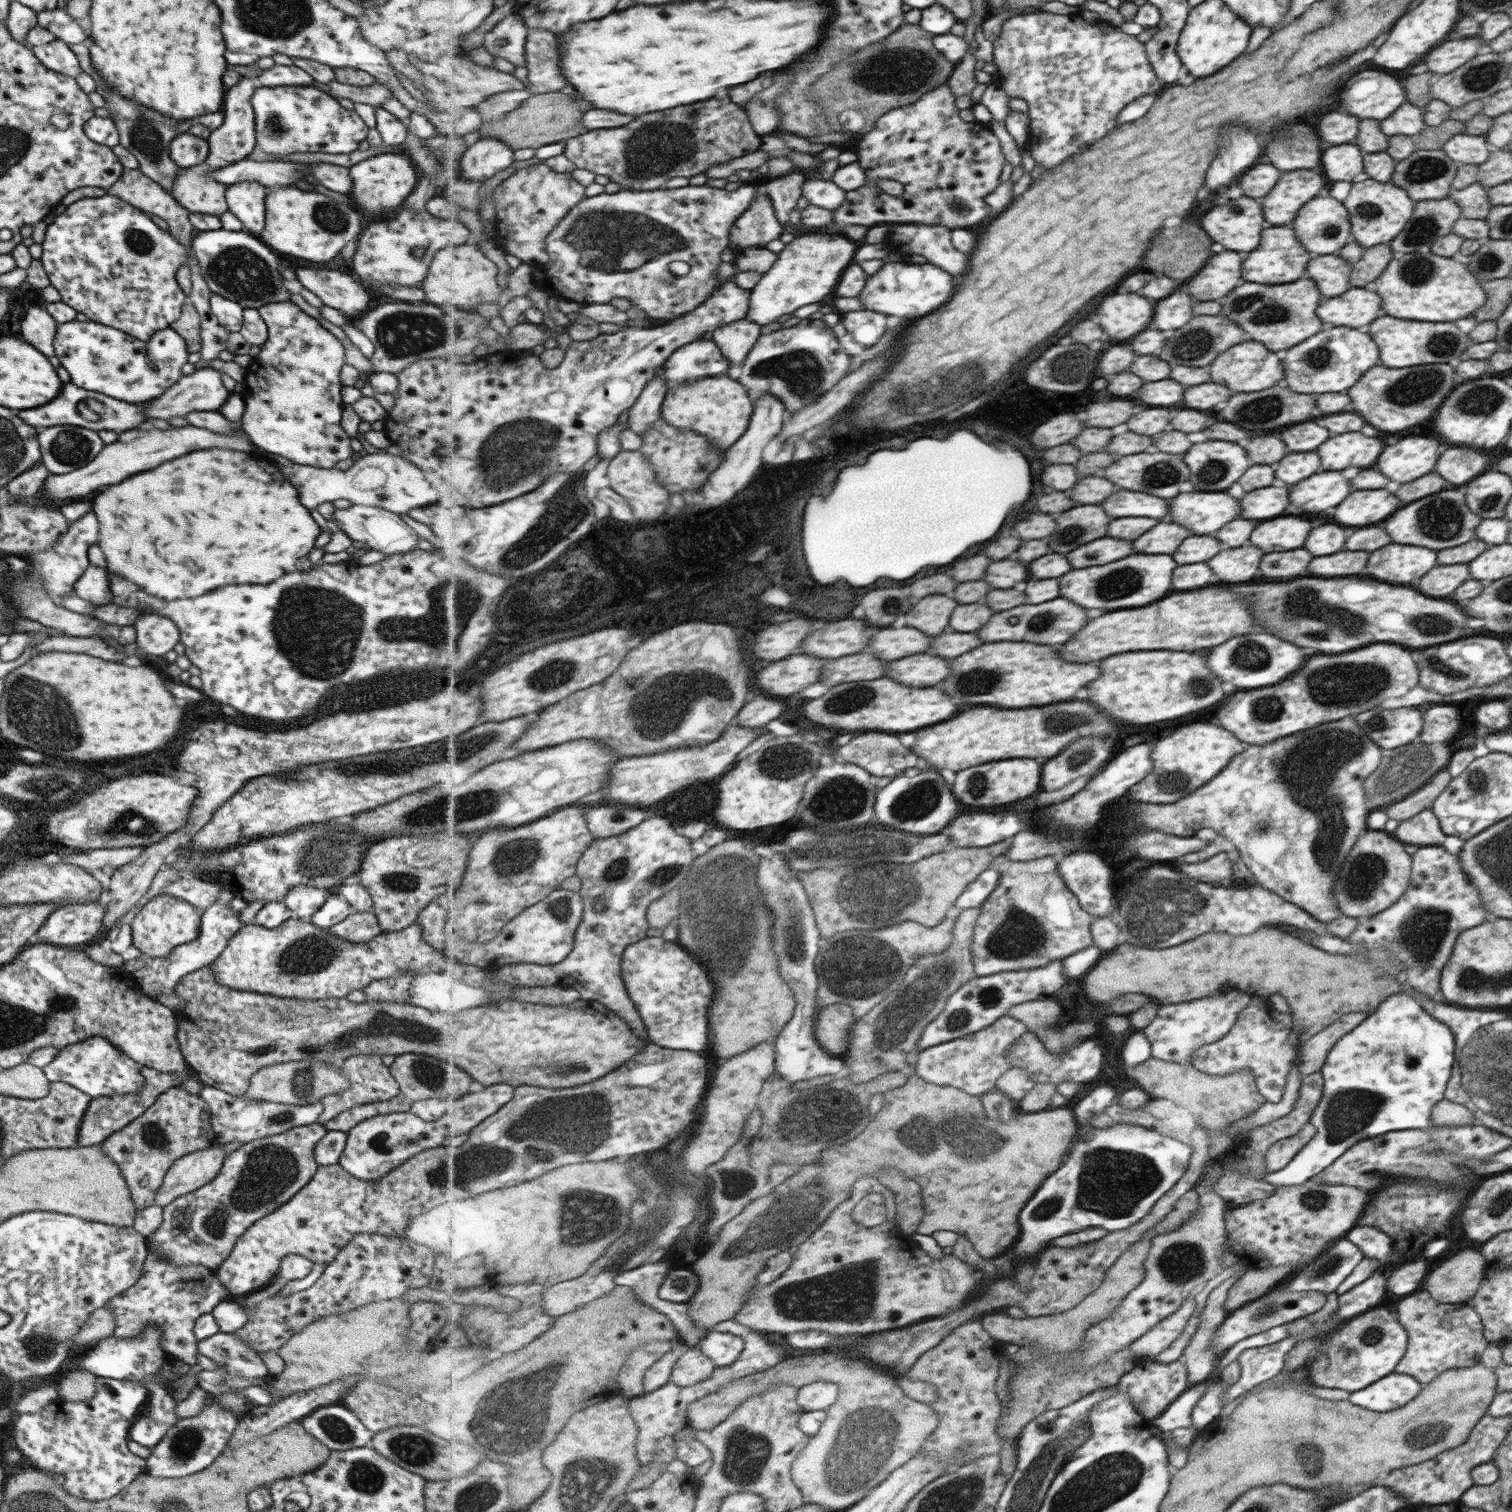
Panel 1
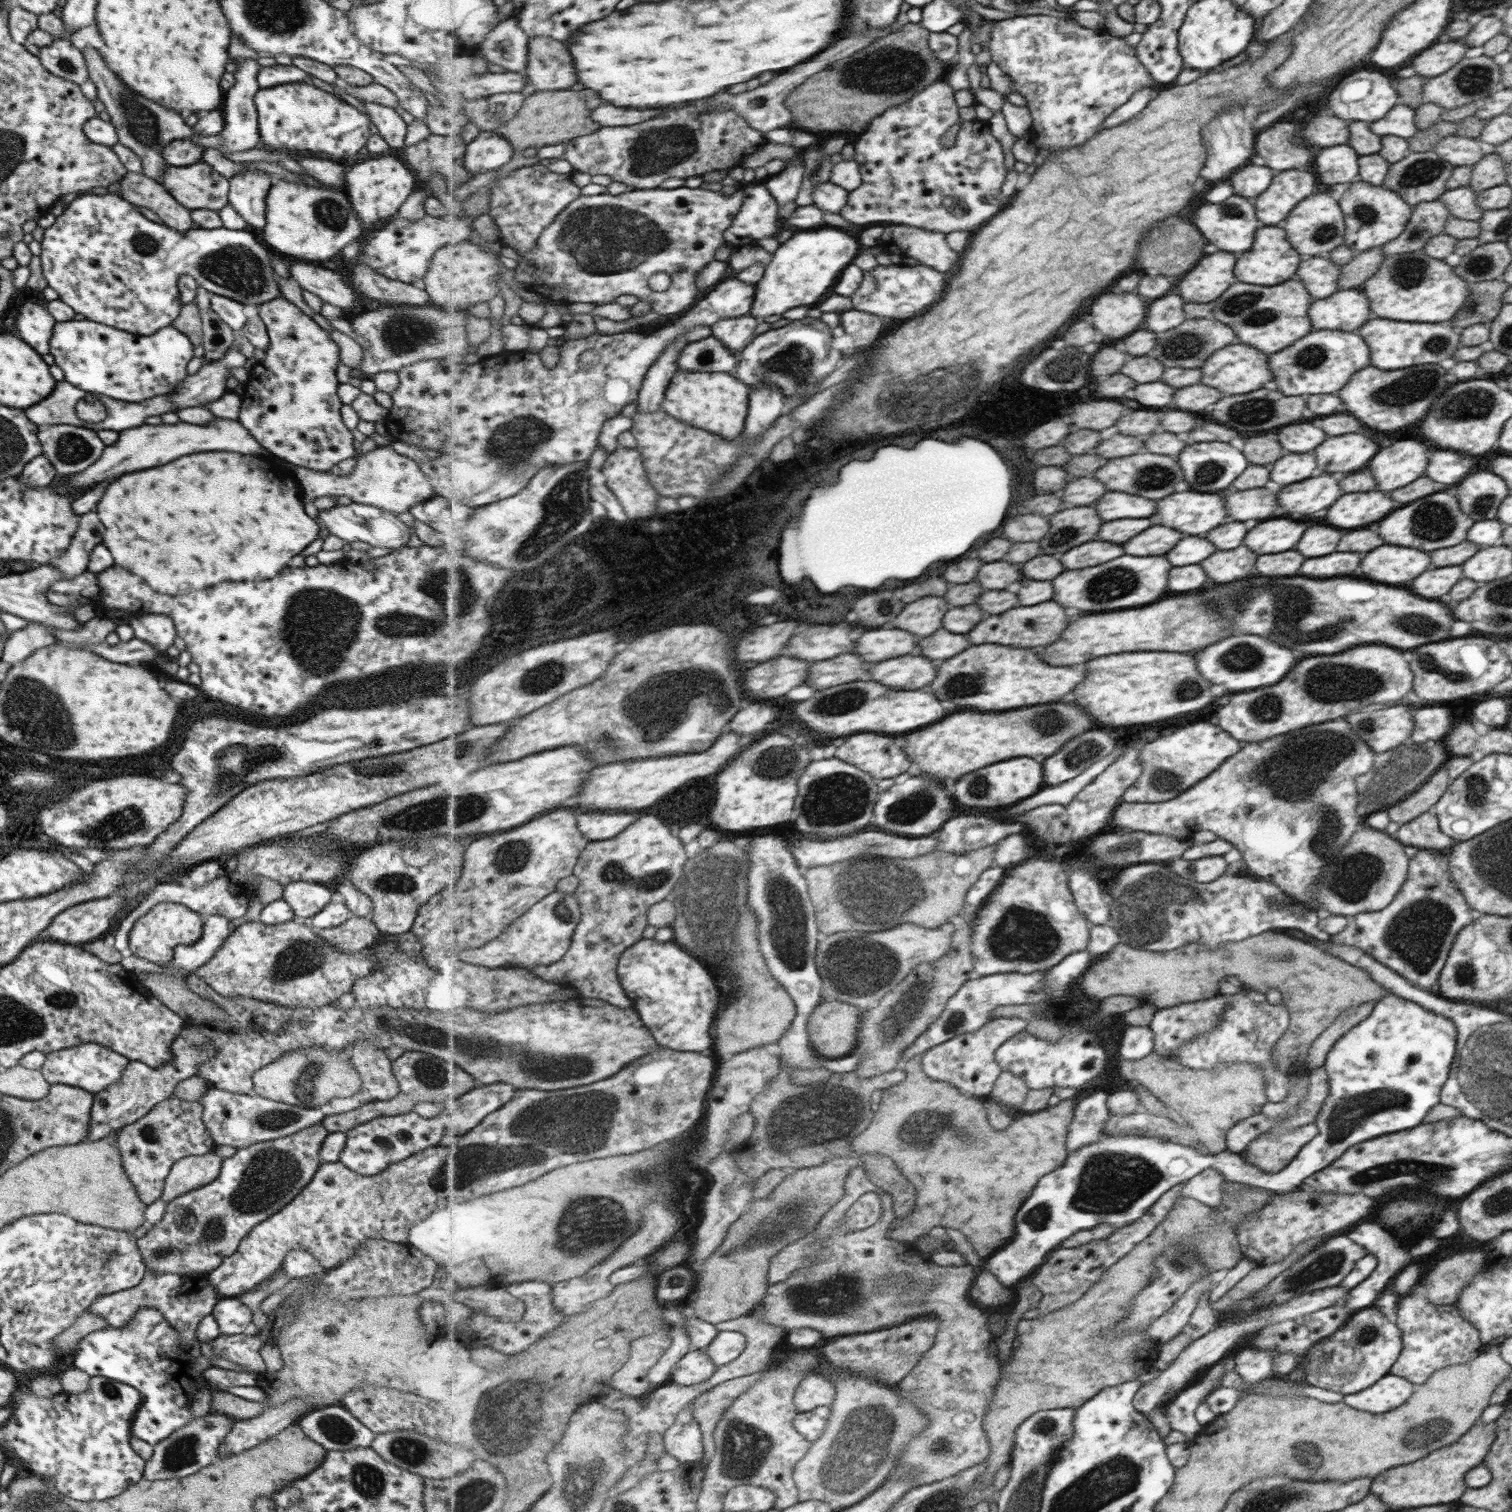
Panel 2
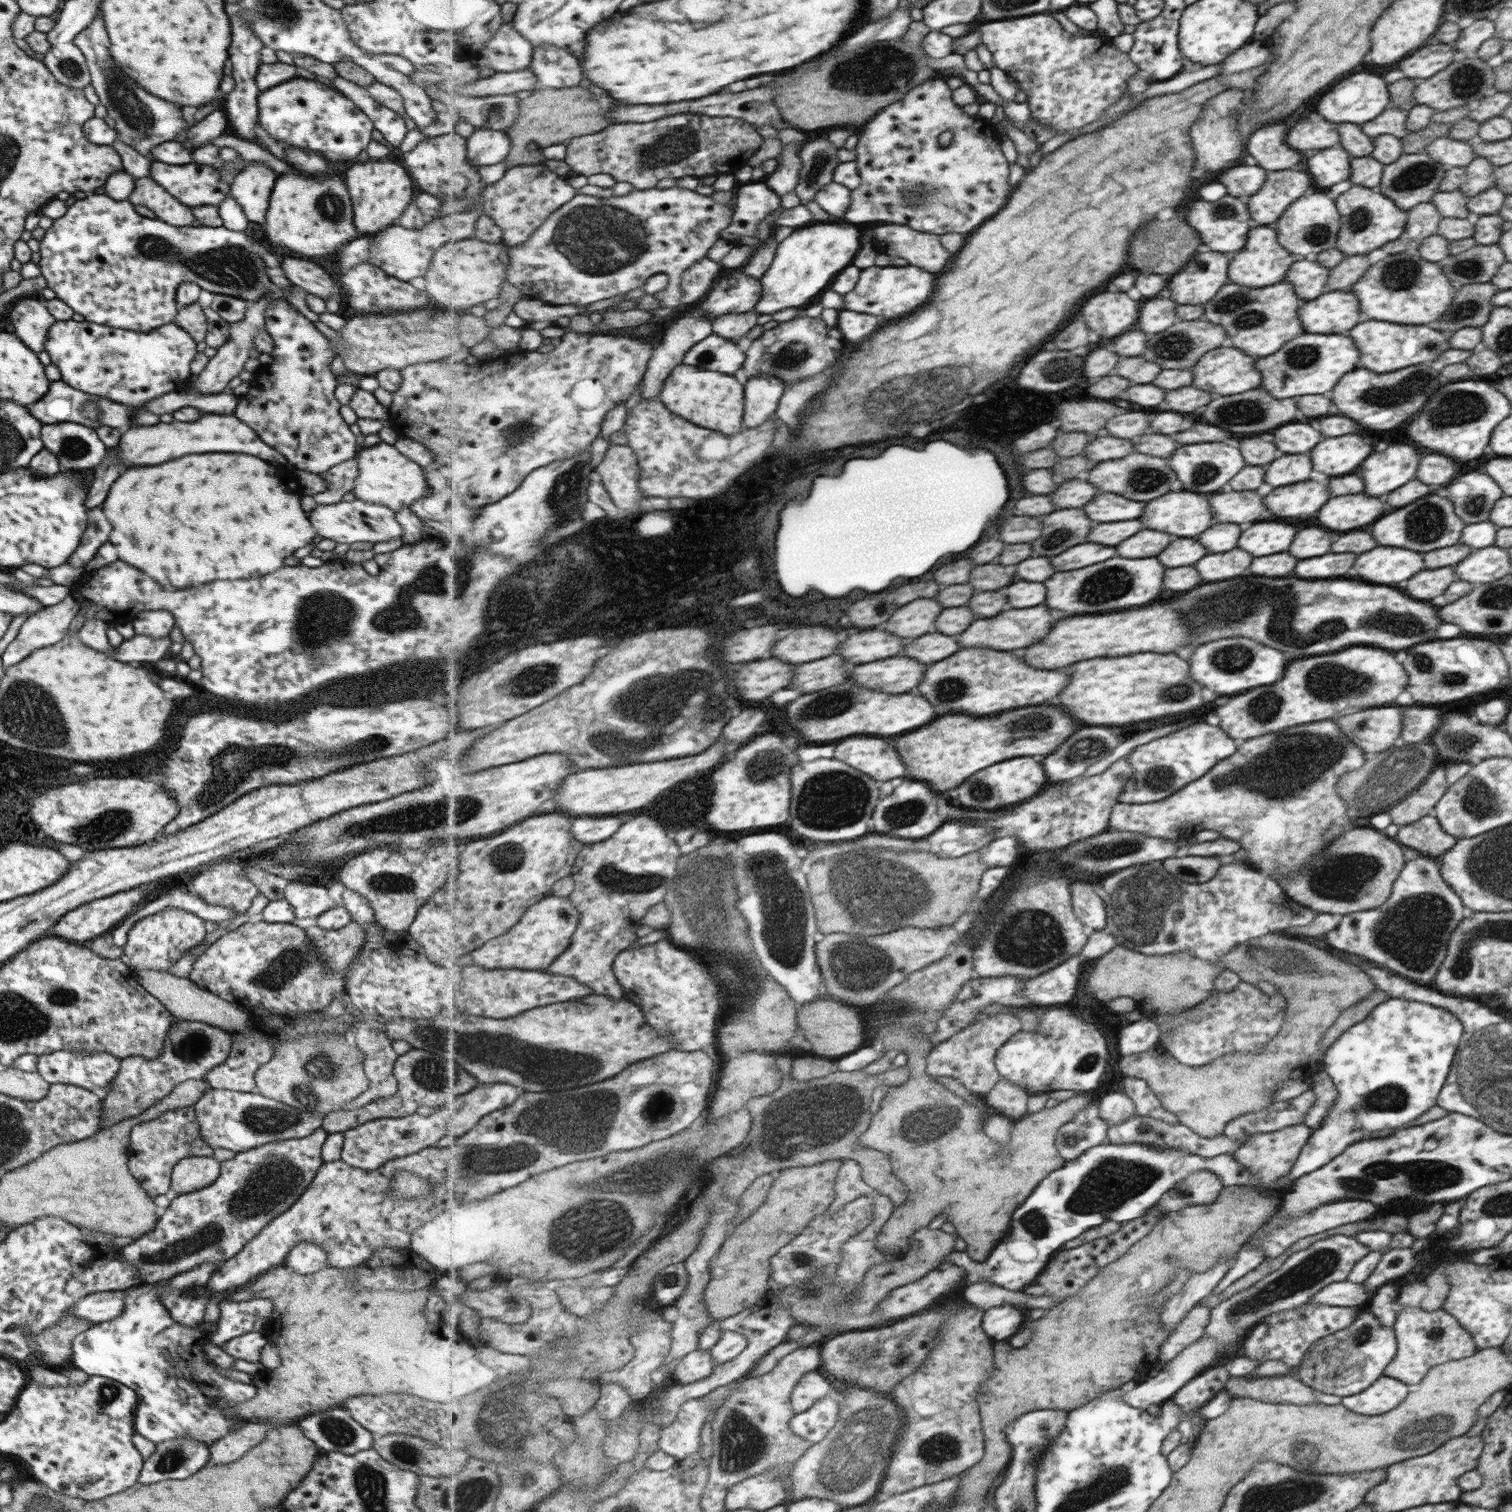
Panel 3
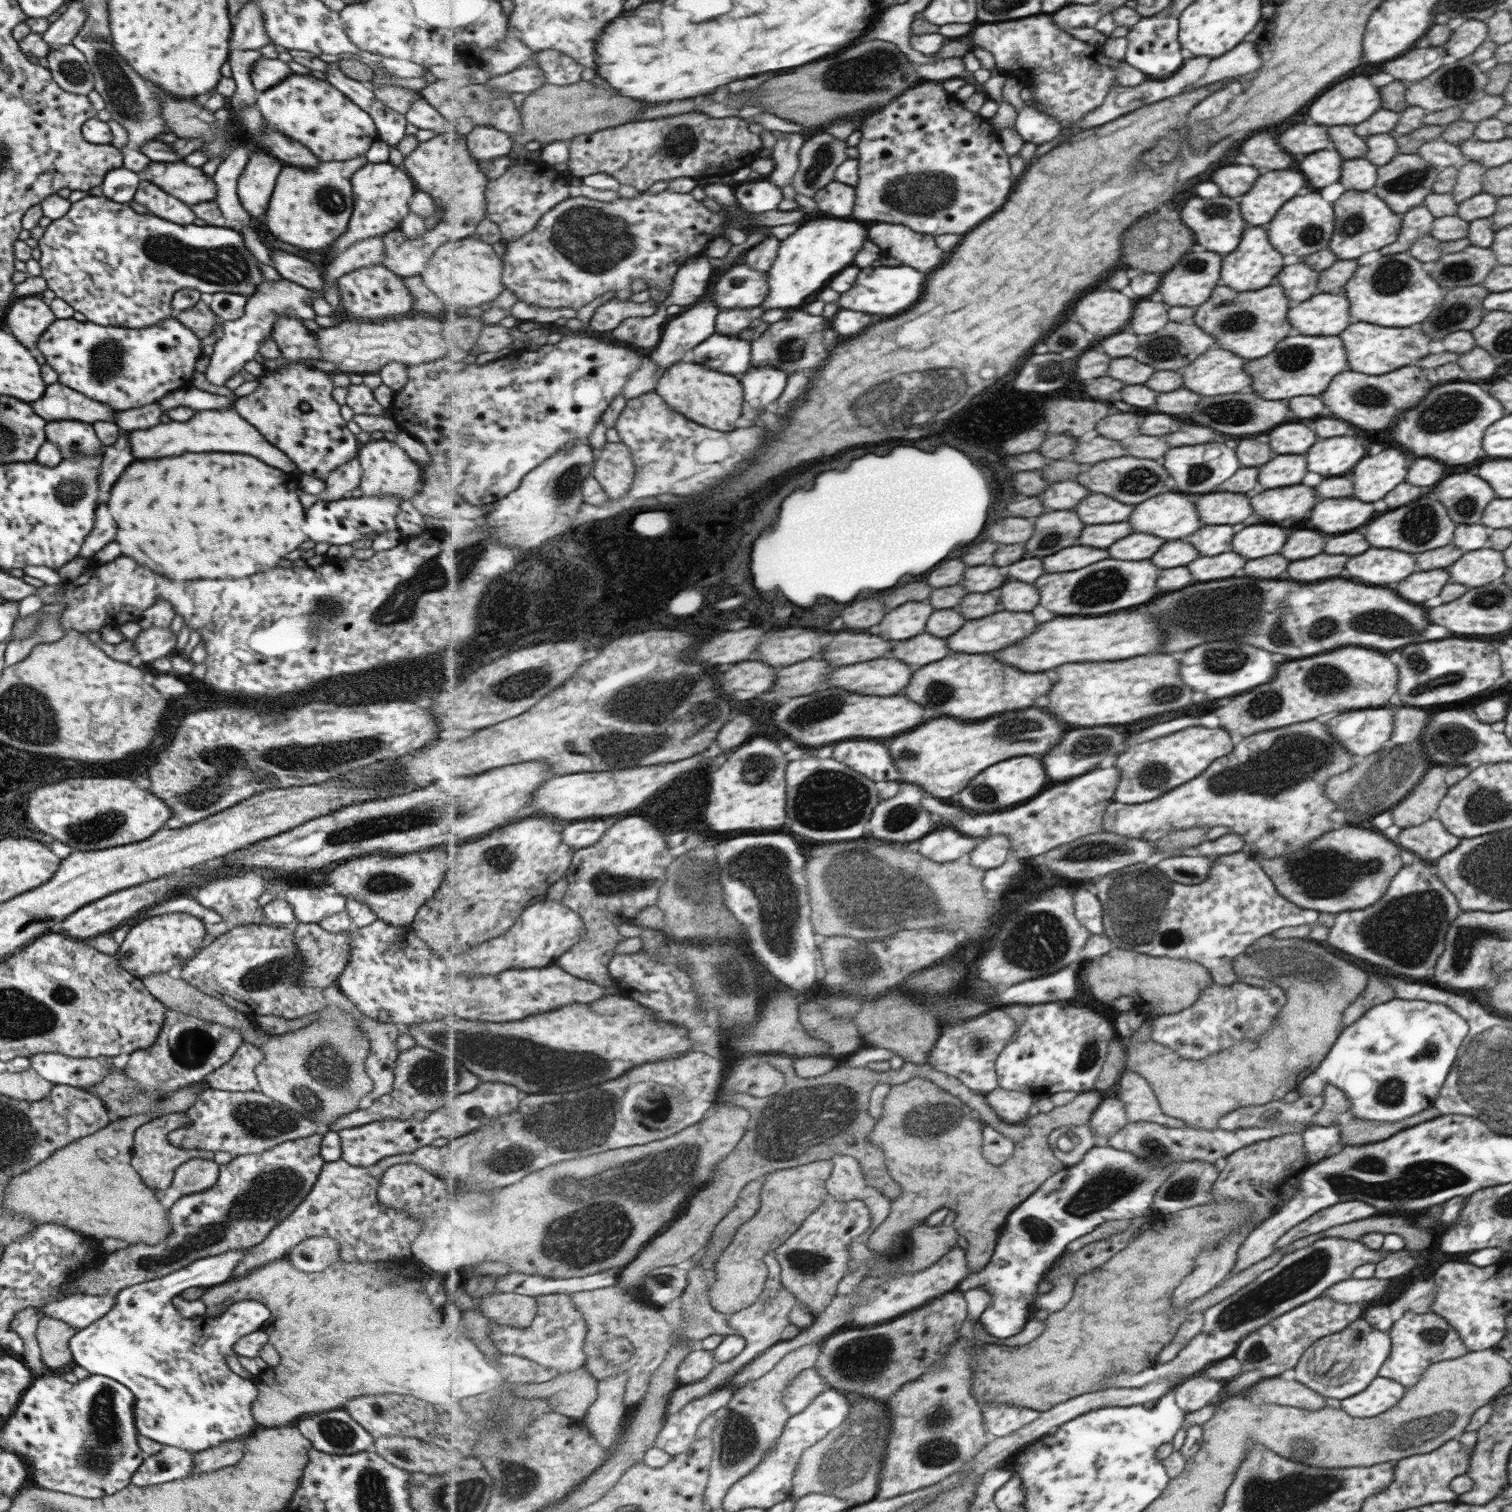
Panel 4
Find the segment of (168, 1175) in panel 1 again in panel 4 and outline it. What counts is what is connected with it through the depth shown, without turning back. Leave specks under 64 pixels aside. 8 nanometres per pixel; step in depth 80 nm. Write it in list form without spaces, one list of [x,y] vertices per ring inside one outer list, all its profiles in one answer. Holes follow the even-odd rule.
[[[187,1160],[175,1168],[170,1186],[182,1196],[205,1191],[215,1185],[218,1166],[213,1160]]]

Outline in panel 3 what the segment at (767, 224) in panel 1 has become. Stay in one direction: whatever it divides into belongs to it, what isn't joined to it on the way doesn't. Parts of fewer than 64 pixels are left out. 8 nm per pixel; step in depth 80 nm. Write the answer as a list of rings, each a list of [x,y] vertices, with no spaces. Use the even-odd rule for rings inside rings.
[[[764,180],[738,186],[734,218],[724,231],[727,238],[755,237],[757,228],[781,206],[781,198]]]

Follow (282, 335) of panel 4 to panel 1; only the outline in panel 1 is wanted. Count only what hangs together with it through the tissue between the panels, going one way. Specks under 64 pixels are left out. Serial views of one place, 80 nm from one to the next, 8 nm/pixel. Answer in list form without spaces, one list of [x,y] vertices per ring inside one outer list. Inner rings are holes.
[[[291,302],[265,304],[265,306],[261,306],[261,308],[257,309],[257,313],[266,324],[266,339],[265,342],[259,346],[260,349],[257,357],[251,358],[251,361],[244,367],[243,389],[240,392],[244,404],[244,411],[241,415],[241,428],[243,428],[243,432],[251,438],[251,442],[253,442],[255,446],[259,446],[263,451],[282,456],[295,464],[303,464],[315,468],[334,468],[335,463],[349,458],[352,453],[349,441],[351,437],[339,425],[343,403],[339,395],[342,385],[339,383],[338,374],[339,369],[344,363],[344,348],[337,337],[334,337],[326,328],[323,328],[314,318],[301,312],[301,310]]]

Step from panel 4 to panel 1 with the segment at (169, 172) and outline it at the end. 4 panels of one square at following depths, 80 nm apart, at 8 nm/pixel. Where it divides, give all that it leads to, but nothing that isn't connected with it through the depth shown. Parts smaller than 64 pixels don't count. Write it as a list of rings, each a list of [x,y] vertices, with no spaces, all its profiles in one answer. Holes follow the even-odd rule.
[[[193,166],[179,169],[170,195],[189,213],[203,213],[219,216],[227,211],[224,200],[226,187],[211,178],[213,168]]]

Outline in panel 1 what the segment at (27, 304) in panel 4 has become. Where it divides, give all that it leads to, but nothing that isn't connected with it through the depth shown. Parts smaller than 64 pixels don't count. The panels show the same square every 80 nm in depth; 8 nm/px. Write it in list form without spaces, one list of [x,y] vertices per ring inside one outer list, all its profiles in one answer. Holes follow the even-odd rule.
[[[27,308],[23,320],[21,320],[21,338],[31,344],[35,350],[43,352],[45,356],[53,356],[53,337],[56,331],[56,322],[50,314],[42,308]]]

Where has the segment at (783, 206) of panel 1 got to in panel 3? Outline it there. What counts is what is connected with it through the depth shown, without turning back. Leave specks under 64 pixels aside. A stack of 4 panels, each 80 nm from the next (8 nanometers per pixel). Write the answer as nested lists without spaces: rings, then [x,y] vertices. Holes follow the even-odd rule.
[[[802,143],[783,145],[779,156],[775,158],[778,162],[778,168],[769,176],[764,178],[765,183],[771,190],[775,190],[779,196],[785,196],[794,192],[799,186],[801,172],[803,170],[803,161],[800,157]]]

